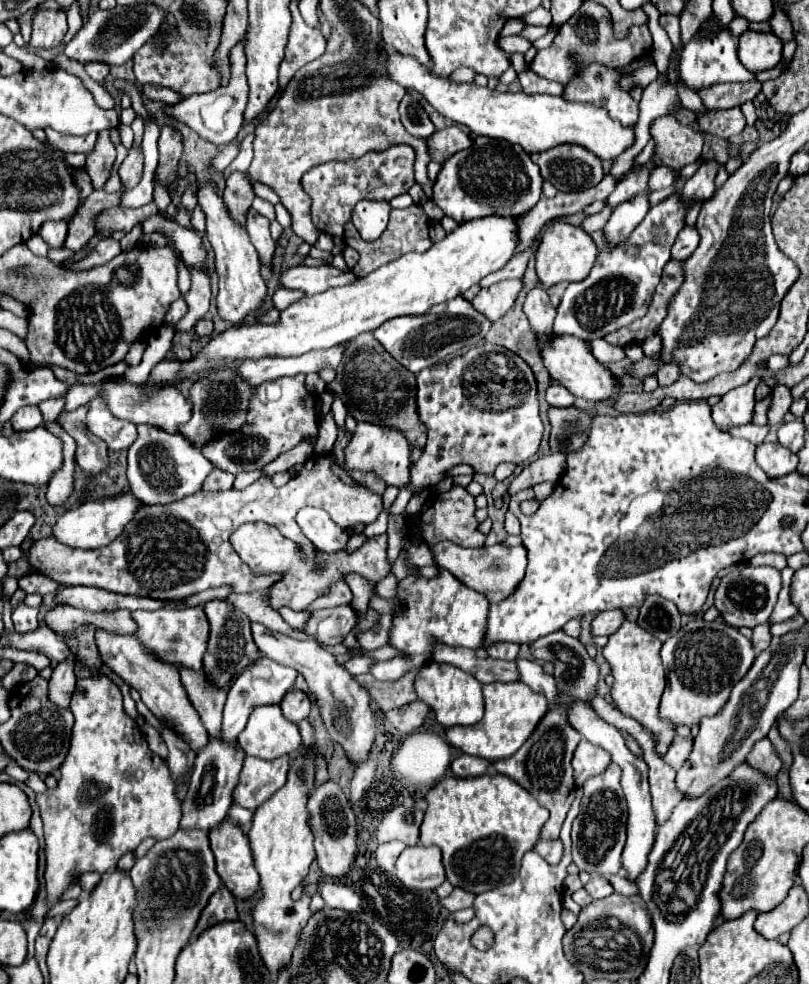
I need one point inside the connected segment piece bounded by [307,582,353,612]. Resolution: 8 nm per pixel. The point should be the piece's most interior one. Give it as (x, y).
(340, 594)

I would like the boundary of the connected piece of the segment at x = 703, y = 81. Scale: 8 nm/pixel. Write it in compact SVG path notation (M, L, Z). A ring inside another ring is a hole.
M709 16L701 24L697 34L685 44L681 52L679 74L683 82L693 90L699 90L703 86L711 86L717 82L753 82L755 80L755 74L751 74L737 58L737 38L731 34L727 26L721 26L719 22L715 22L713 16Z

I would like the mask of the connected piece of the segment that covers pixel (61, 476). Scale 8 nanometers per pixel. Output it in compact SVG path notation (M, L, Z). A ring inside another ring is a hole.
M57 422L47 424L55 434L59 434L59 438L63 440L63 466L61 470L51 478L49 486L47 486L47 502L51 506L63 506L67 504L67 500L73 494L73 472L75 472L75 444L71 440L69 434L65 434L65 430L61 430L61 426L57 426Z

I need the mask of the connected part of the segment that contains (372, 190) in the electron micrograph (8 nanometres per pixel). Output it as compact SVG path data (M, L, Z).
M407 144L389 146L389 150L383 152L369 152L357 160L345 160L345 162L325 162L321 166L315 166L313 170L305 173L301 178L303 190L311 196L311 218L317 230L327 232L337 238L343 237L345 222L351 220L353 206L359 200L385 200L405 194L413 184L413 162L415 162L415 150Z

